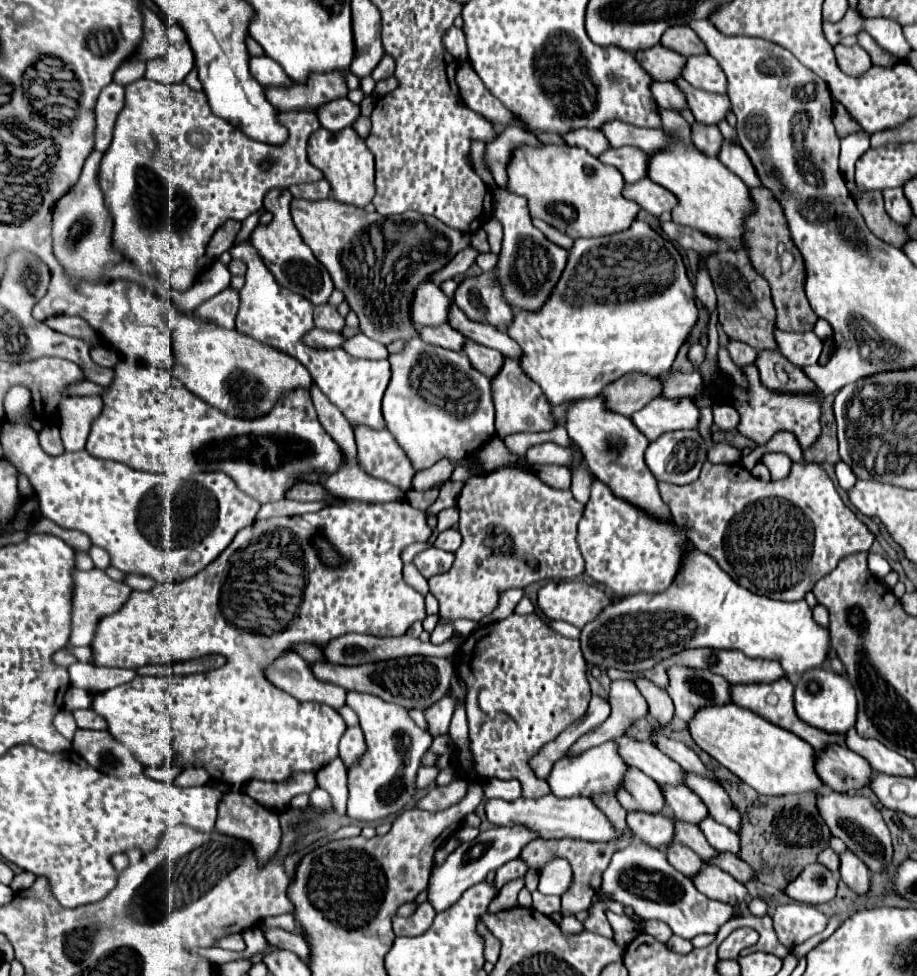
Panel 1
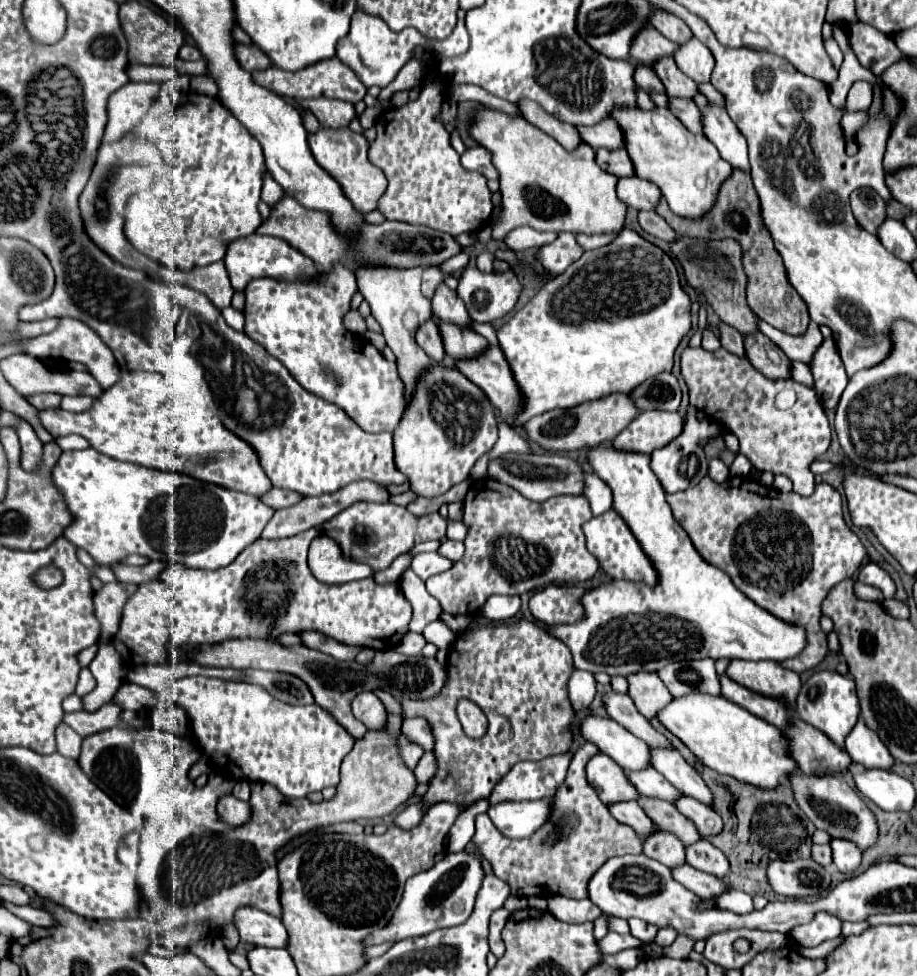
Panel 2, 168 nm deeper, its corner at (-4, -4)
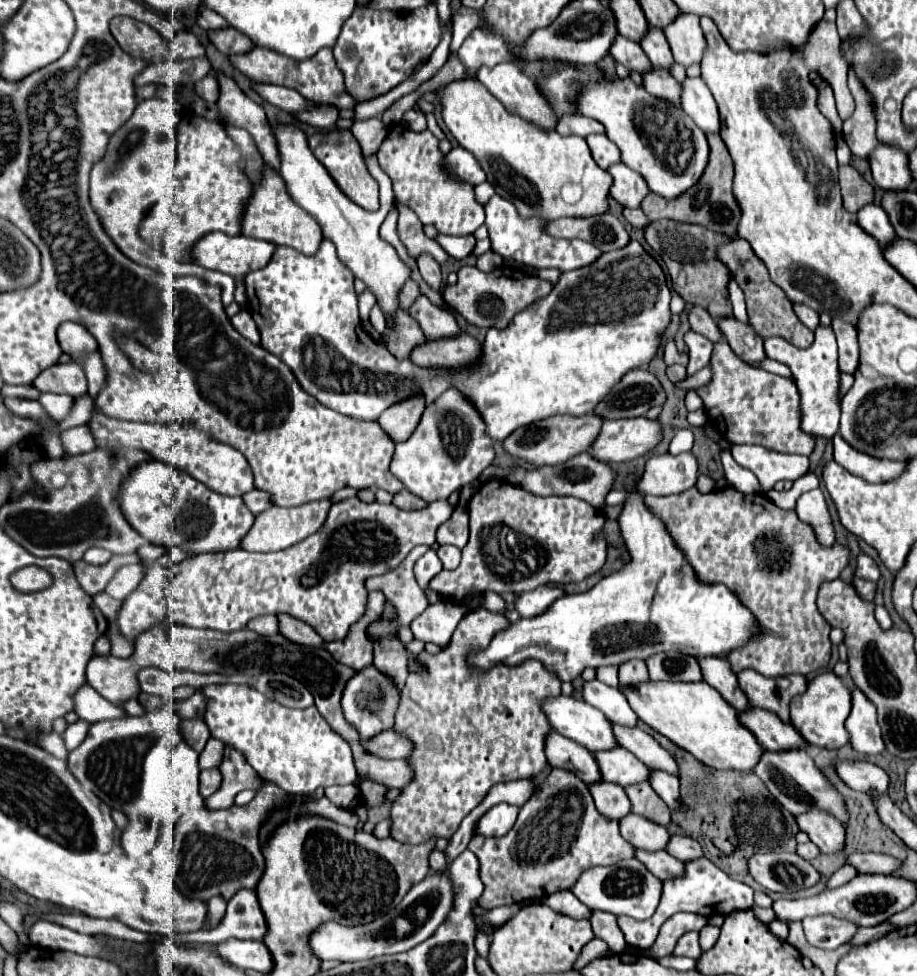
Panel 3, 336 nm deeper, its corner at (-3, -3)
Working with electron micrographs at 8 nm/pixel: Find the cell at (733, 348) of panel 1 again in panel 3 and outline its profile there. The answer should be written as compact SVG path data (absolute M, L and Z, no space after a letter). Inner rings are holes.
M692 307L688 319L690 319L692 331L708 337L712 343L718 343L718 341L722 339L722 331L718 331L718 329L720 329L718 323L716 323L716 321L710 317L710 313L704 311L702 307Z

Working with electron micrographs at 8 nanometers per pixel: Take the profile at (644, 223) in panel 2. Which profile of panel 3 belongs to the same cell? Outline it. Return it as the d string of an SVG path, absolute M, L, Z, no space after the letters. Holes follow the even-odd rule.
M638 207L638 209L624 209L624 217L626 217L626 221L632 225L632 227L636 227L636 229L646 229L648 227L648 217L644 215L644 211Z

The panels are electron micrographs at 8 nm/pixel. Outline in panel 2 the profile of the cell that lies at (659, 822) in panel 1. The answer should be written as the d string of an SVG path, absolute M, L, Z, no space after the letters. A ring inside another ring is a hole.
M635 800L607 804L607 808L617 822L631 826L639 836L649 836L649 832L655 830L655 824L645 816L645 812L641 812L641 806Z

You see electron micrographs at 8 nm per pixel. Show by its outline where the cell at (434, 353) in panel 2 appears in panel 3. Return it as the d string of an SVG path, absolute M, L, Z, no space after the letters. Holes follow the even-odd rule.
M400 311L396 315L394 329L388 331L388 335L384 337L384 345L392 355L396 355L396 359L408 359L416 343L426 343L426 337L420 331L416 319L412 319L408 311Z

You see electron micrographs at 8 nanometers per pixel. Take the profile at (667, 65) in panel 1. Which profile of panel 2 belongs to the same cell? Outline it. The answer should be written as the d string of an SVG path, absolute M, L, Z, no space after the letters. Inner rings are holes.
M645 26L633 38L629 62L631 64L653 64L661 56L669 56L675 50L677 50L677 44L669 42L653 26Z

